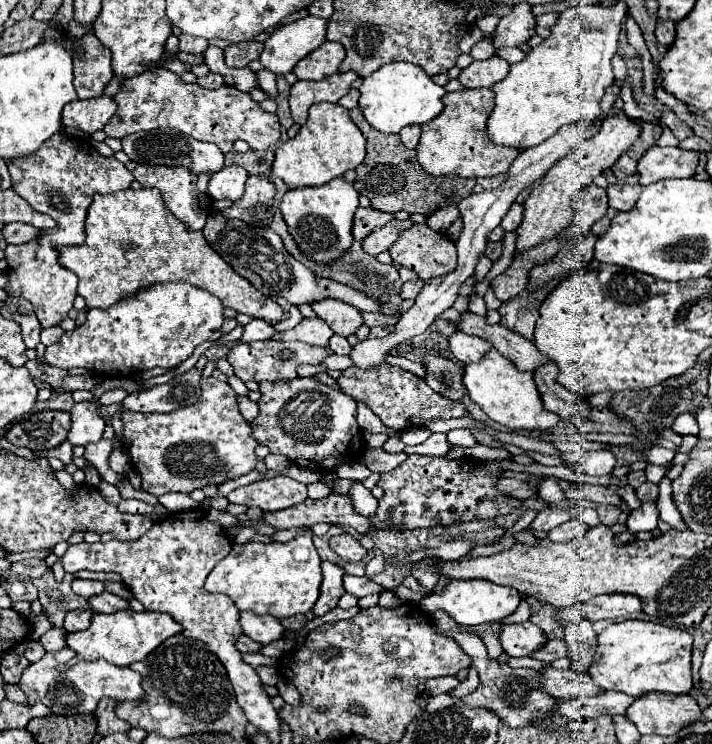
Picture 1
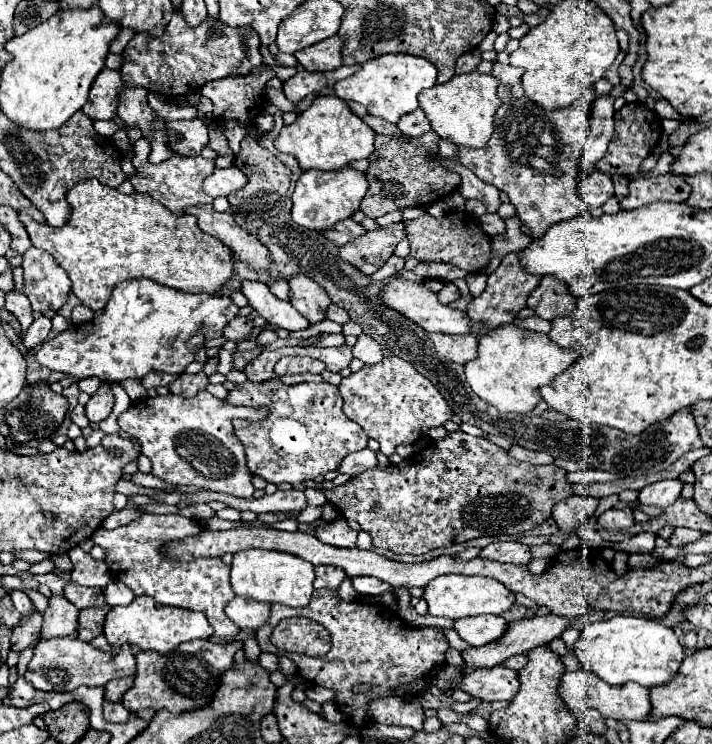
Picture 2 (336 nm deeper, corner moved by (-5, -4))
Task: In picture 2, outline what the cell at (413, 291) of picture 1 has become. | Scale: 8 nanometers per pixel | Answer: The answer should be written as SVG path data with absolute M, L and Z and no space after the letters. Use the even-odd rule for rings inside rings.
M446 282L446 284L444 284L444 288L438 292L438 300L440 300L440 302L444 302L444 304L454 302L456 298L460 298L460 292L458 292L458 288L456 288L452 282Z

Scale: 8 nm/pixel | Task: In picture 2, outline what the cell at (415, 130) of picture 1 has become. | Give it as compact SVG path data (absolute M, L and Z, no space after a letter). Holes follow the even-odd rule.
M418 108L418 110L414 110L412 114L406 114L404 118L400 118L398 128L400 128L404 134L408 134L408 136L418 138L418 136L422 136L422 134L426 134L426 132L430 130L430 122L428 122L426 114Z

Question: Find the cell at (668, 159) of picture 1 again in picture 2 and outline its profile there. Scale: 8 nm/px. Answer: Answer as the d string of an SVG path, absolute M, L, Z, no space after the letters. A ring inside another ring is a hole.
M672 172L656 178L632 178L628 190L628 196L620 202L624 210L634 210L658 200L682 202L690 196L690 184L682 176L676 176Z

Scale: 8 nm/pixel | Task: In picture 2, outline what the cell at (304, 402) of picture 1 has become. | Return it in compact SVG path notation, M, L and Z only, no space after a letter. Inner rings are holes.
M248 380L230 392L226 402L234 406L268 408L268 416L260 422L234 420L234 432L244 444L248 468L266 482L298 484L314 480L336 470L350 452L358 452L368 444L366 432L342 412L338 388L328 382L286 386L280 380Z

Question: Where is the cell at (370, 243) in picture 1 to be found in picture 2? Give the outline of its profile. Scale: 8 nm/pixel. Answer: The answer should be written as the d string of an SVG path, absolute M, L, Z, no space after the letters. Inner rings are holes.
M390 224L374 232L366 232L360 238L348 242L340 248L340 256L362 270L364 274L374 274L394 252L396 244L404 238L404 224Z

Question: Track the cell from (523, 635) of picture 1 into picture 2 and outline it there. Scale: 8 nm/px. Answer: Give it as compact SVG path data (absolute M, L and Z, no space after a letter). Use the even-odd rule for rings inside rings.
M502 616L460 618L460 622L454 622L454 630L470 646L486 646L492 642L498 642L506 634L508 620Z

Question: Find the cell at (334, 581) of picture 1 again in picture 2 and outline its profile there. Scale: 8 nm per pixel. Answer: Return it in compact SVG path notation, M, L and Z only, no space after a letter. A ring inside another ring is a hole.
M316 566L316 580L314 580L314 588L328 588L328 590L338 590L340 584L344 582L346 572L334 566Z

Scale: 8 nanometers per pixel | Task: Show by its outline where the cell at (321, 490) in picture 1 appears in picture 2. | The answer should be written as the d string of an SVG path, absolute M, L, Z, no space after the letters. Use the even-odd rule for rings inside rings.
M450 432L444 440L434 440L428 448L424 450L418 450L416 454L412 454L410 458L406 458L402 464L394 466L390 464L386 470L380 470L380 468L370 468L370 470L364 470L362 474L350 478L348 484L342 484L342 486L332 486L332 488L322 488L320 490L326 500L336 506L340 510L342 516L346 516L348 520L356 520L360 524L362 530L366 530L372 538L374 538L374 546L376 548L386 548L386 550L392 550L396 554L424 554L424 552L430 552L434 548L442 548L442 546L452 546L452 544L462 544L462 542L468 542L472 538L478 538L478 536L502 536L502 534L522 534L522 532L528 532L532 530L534 526L546 522L552 514L552 506L564 498L568 498L572 494L570 490L570 482L566 480L566 470L558 468L556 464L548 464L548 466L534 466L534 464L528 464L528 462L518 462L516 458L510 456L508 450L492 444L490 440L486 438L474 438L474 436L468 436L464 432ZM374 502L380 506L376 512L372 510Z

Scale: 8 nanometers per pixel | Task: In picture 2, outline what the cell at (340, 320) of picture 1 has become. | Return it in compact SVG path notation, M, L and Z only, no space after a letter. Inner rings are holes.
M302 274L296 278L290 278L288 284L290 284L292 306L304 318L308 318L310 324L318 324L326 320L326 310L332 304L332 300L328 298L328 292L324 292L320 286L316 286L316 282L312 282L310 278L304 278Z

